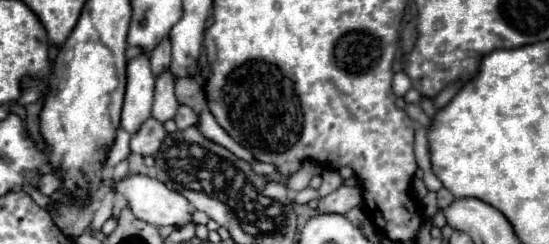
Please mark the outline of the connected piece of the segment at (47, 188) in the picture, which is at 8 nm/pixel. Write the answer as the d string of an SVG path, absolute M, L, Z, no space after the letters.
M46 174L46 176L42 176L40 178L40 182L38 182L38 190L44 194L44 196L50 196L52 192L56 192L56 188L58 188L58 178L56 178L56 174Z

